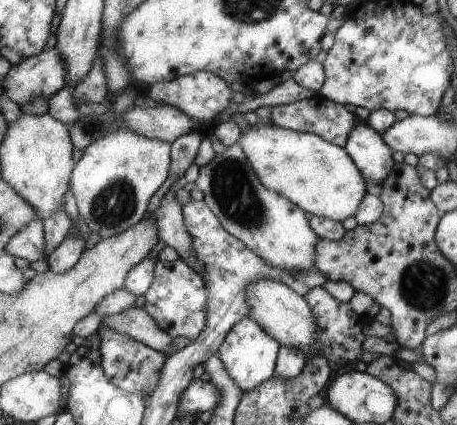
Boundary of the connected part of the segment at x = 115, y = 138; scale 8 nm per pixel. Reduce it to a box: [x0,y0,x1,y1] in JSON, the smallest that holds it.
[71,127,172,239]

